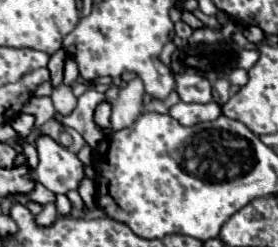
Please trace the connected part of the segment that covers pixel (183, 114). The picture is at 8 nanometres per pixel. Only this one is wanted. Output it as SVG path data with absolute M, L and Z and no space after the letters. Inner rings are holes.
M177 102L175 106L169 108L169 116L173 116L183 126L193 126L193 124L199 124L199 122L215 120L219 114L221 114L221 106L215 104L215 102L209 102L209 104Z

